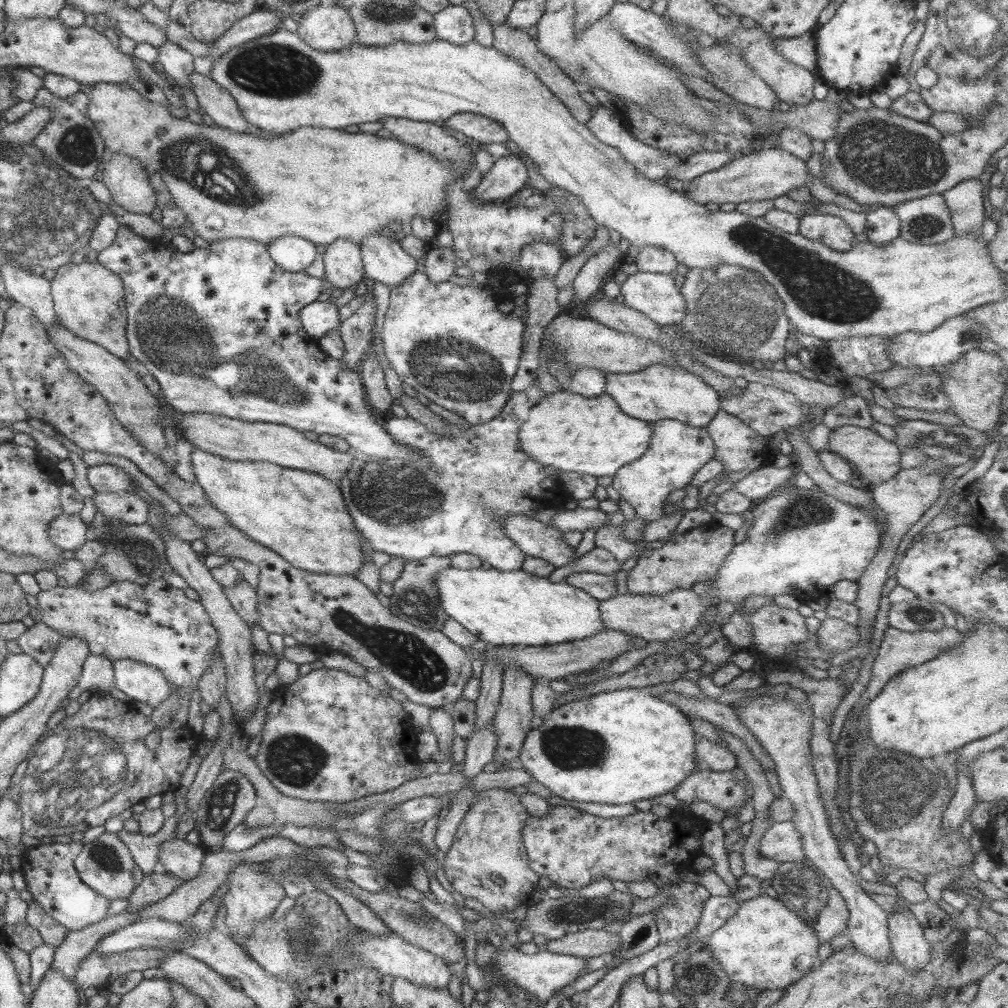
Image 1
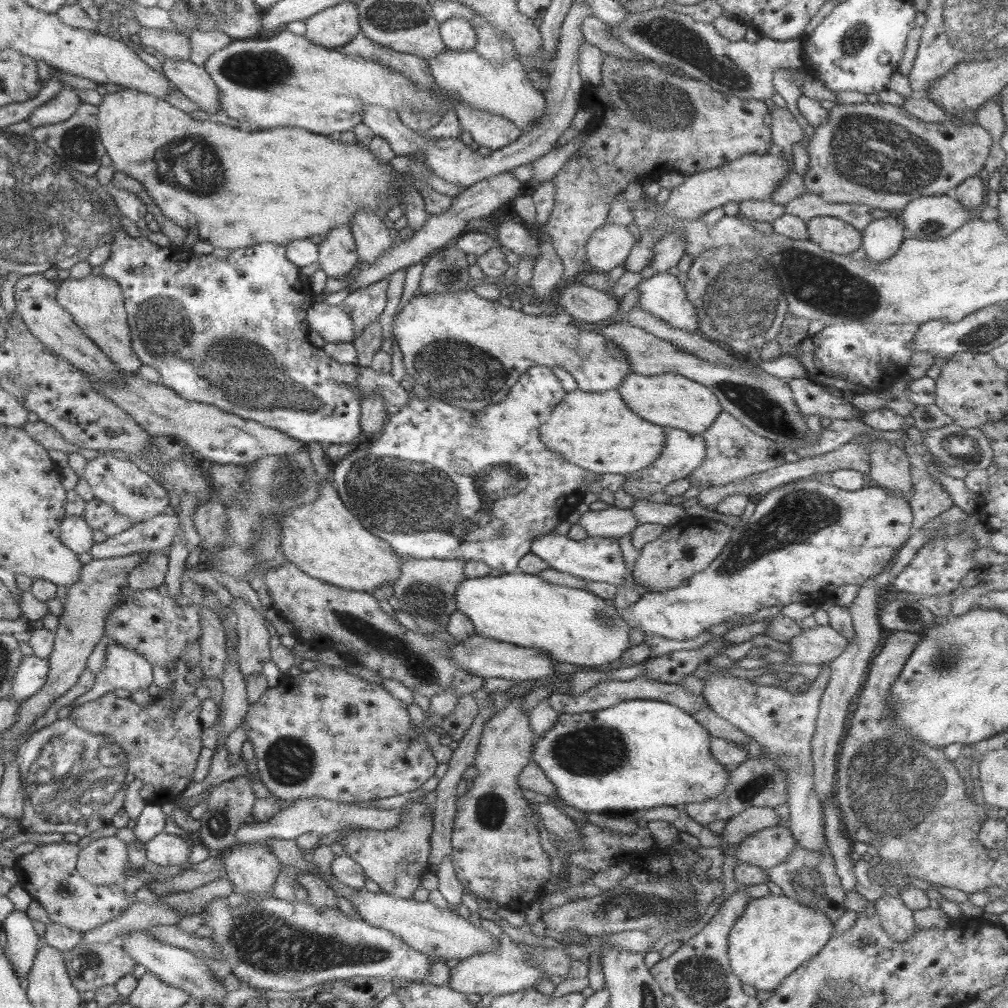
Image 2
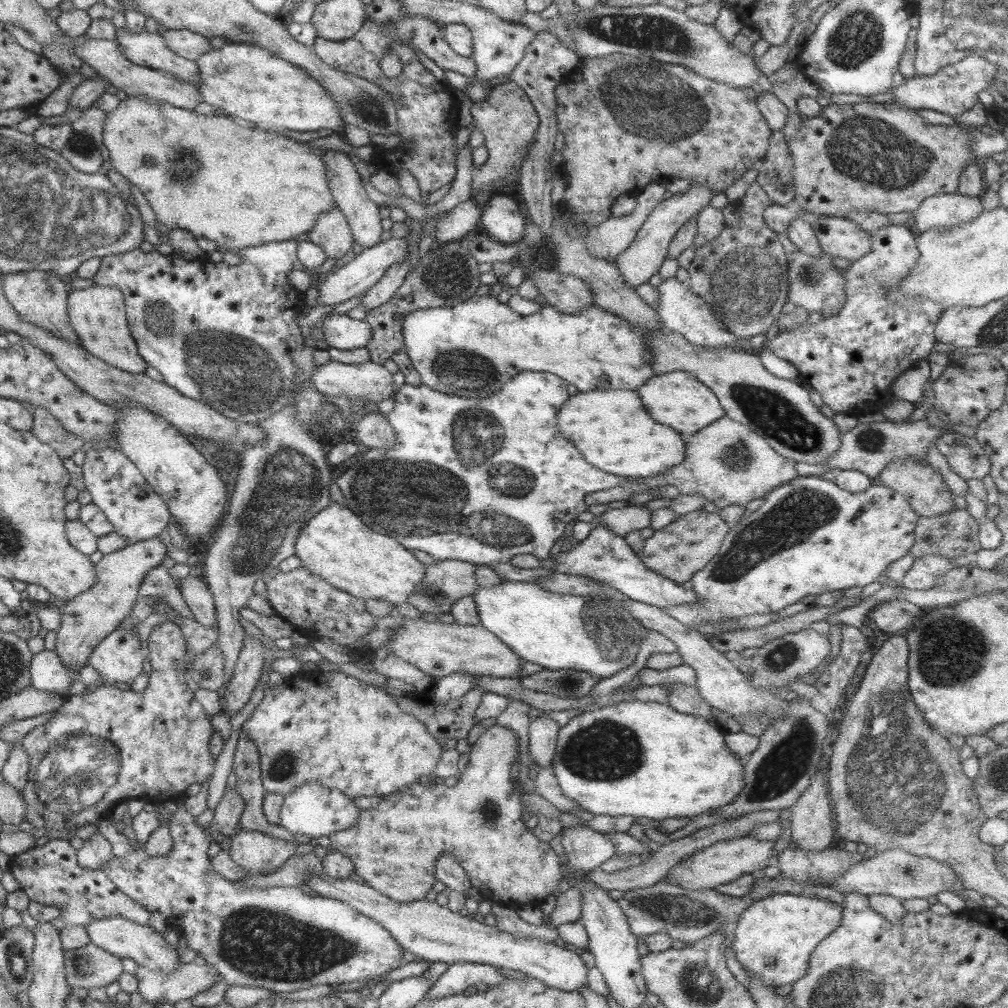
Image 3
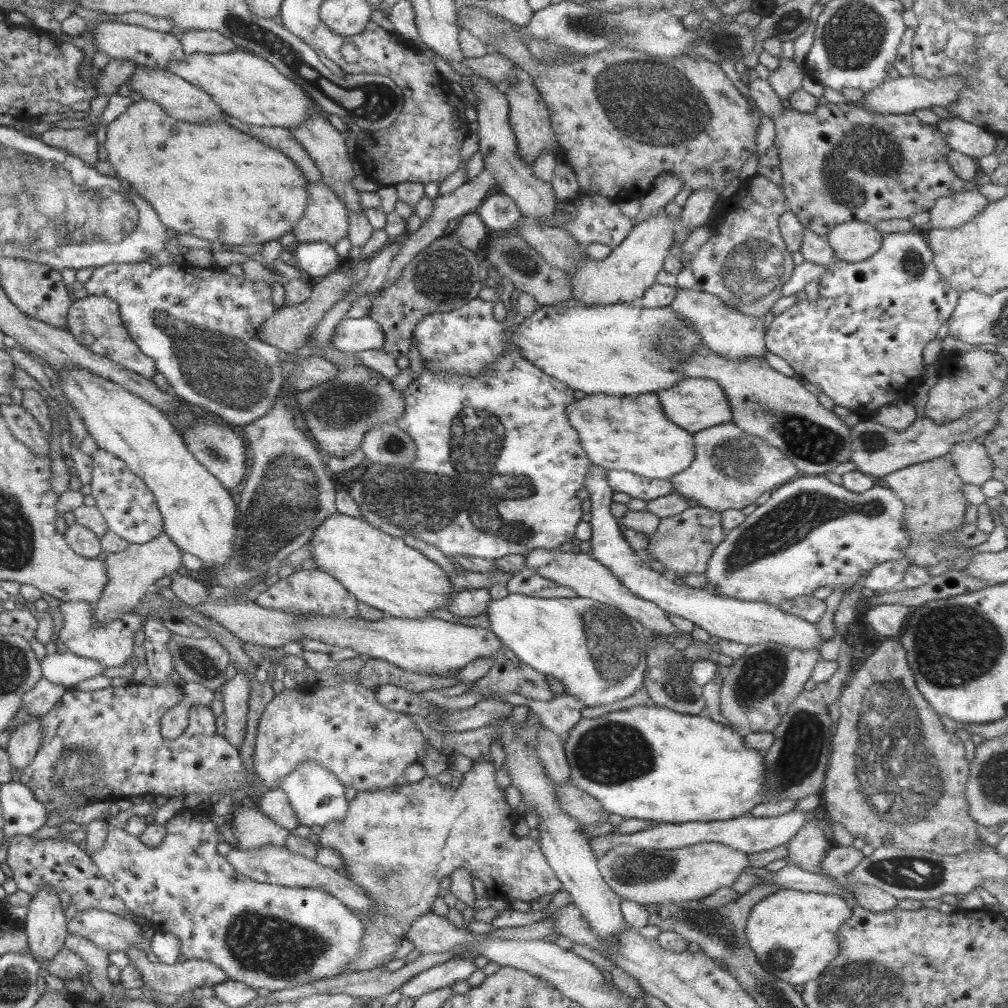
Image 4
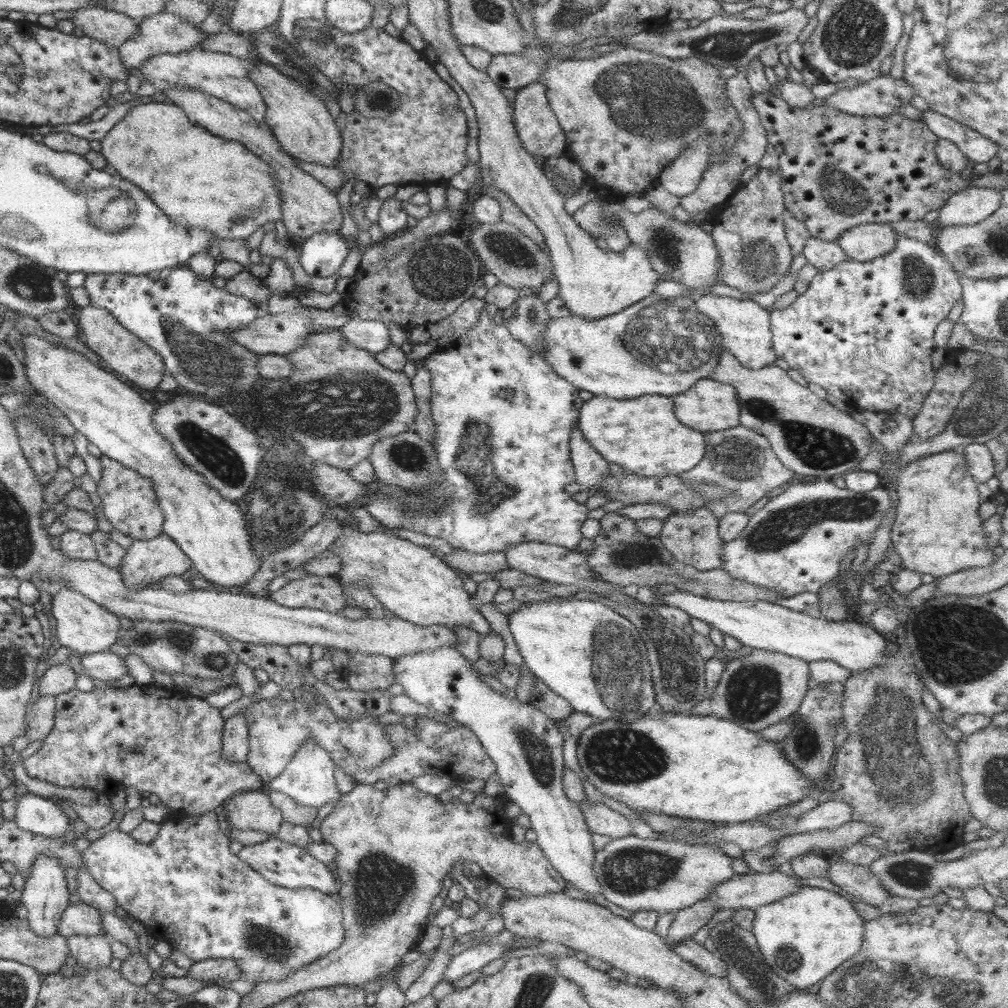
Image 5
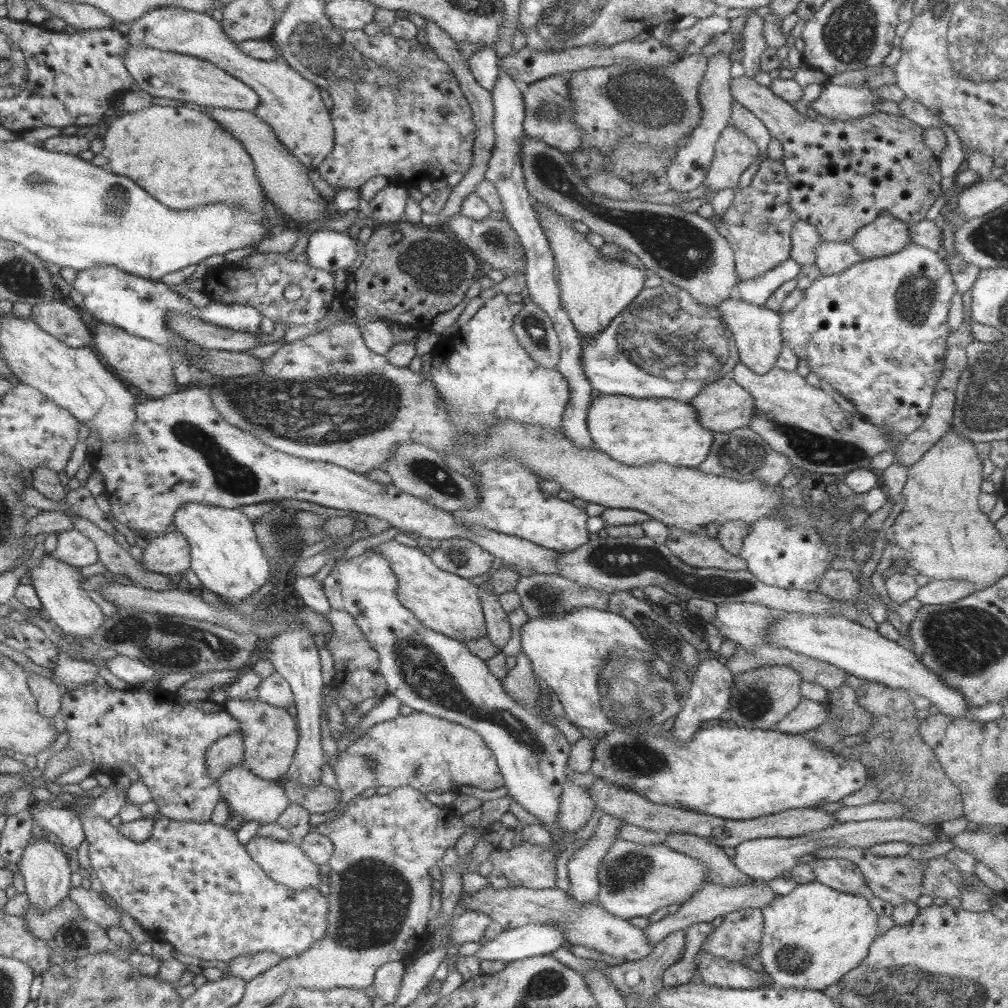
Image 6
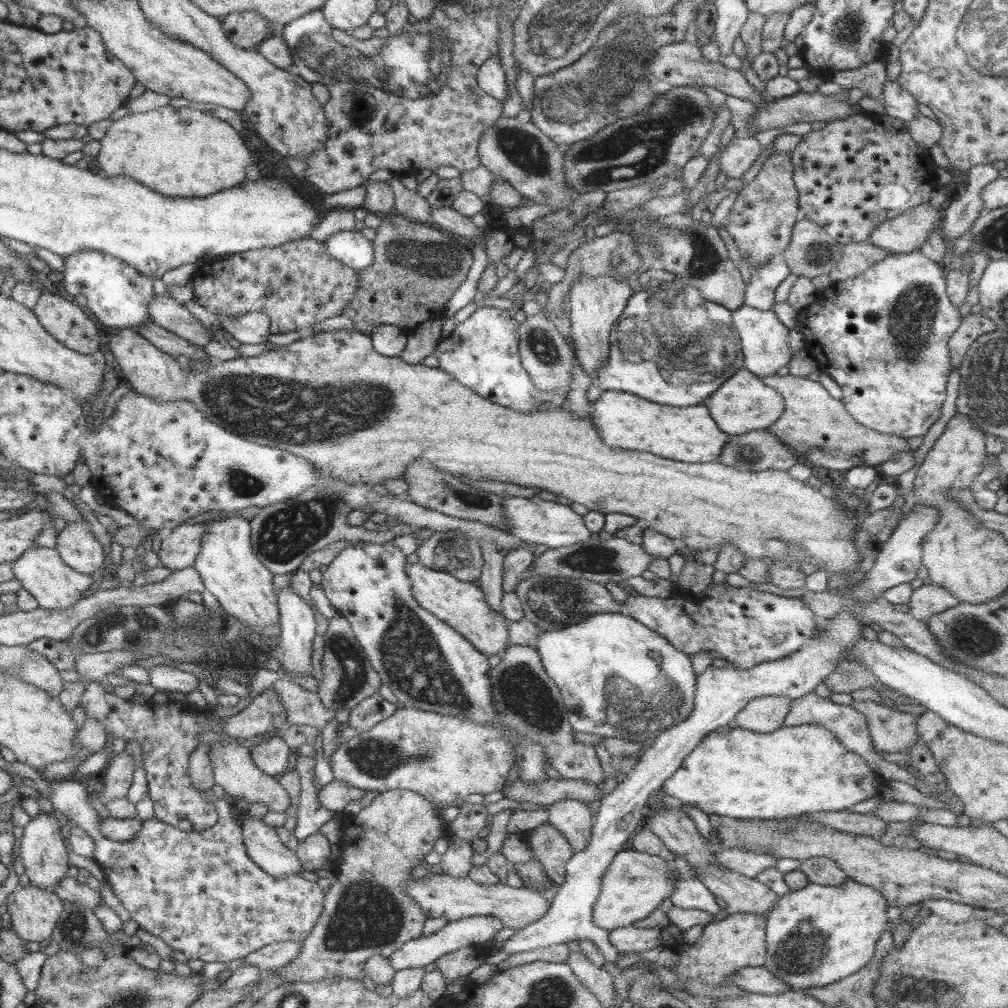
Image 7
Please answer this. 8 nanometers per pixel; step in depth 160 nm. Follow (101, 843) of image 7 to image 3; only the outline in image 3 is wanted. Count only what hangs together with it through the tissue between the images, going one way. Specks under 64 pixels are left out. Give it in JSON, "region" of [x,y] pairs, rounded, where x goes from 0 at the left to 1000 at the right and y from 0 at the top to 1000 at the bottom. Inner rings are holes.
{"region":[[[186,789],[177,791],[175,805],[167,818],[172,828],[172,840],[163,849],[149,849],[143,840],[133,838],[113,820],[110,812],[99,814],[96,817],[98,825],[111,840],[111,851],[101,857],[100,863],[125,890],[141,898],[149,907],[157,904],[167,921],[185,931],[187,946],[192,946],[198,953],[210,957],[221,974],[276,985],[294,984],[314,976],[336,977],[361,970],[368,973],[398,958],[401,942],[395,935],[371,912],[356,907],[341,895],[318,888],[308,889],[298,879],[246,881],[214,867],[204,847],[210,833],[200,818],[192,814],[193,810],[184,803]]]}

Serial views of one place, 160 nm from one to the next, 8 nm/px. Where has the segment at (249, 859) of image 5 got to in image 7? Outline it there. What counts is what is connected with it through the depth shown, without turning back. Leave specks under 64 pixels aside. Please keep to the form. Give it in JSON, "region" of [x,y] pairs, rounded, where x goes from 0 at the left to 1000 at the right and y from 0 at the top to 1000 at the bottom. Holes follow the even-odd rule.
{"region":[[[245,808],[239,820],[244,845],[259,863],[274,871],[302,865],[300,854],[296,854],[292,843],[280,837],[271,819]]]}

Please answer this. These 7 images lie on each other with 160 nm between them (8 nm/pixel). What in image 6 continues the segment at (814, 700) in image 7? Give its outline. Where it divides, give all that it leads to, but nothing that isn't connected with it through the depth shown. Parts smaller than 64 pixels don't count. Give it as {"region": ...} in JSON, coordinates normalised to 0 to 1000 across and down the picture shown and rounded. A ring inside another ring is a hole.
{"region":[[[797,691],[790,702],[771,718],[771,724],[782,728],[800,728],[816,719],[820,712],[820,705],[812,695]]]}

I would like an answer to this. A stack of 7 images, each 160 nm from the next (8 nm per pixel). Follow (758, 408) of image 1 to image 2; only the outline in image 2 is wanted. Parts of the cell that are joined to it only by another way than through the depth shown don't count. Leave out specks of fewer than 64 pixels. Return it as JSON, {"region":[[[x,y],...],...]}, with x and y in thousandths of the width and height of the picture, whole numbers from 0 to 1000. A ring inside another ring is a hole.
{"region":[[[803,375],[785,377],[783,383],[796,415],[801,416],[805,412],[812,412],[813,417],[842,417],[847,416],[849,407],[851,407],[844,400],[827,394],[818,385],[804,378]]]}

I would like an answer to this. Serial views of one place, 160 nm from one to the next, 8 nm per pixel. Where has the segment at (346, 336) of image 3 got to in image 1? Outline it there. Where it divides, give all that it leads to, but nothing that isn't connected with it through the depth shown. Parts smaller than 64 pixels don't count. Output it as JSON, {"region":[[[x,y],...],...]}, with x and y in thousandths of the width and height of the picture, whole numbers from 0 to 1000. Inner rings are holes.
{"region":[[[330,298],[312,299],[298,309],[302,327],[312,335],[319,335],[337,322],[335,304]]]}

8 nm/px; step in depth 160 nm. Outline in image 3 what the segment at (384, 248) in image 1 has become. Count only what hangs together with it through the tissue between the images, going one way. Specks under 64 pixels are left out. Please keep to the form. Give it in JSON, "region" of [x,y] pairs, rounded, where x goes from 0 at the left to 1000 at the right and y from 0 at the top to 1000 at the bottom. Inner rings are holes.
{"region":[[[321,148],[319,150],[318,156],[323,164],[322,170],[325,186],[327,186],[333,204],[345,219],[348,231],[350,232],[350,238],[357,244],[360,244],[360,246],[367,246],[375,242],[378,239],[377,234],[381,229],[377,222],[379,217],[377,217],[376,204],[362,190],[351,162],[339,150],[330,148]]]}

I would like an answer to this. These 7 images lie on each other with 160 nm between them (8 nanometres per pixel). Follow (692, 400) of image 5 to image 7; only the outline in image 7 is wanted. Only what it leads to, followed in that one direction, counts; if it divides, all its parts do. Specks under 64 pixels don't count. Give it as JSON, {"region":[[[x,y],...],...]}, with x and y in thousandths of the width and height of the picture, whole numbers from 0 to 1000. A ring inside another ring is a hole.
{"region":[[[740,364],[731,367],[696,401],[700,403],[708,420],[712,421],[712,426],[722,433],[762,426],[778,408],[776,393],[773,393],[768,385],[760,383],[755,374],[746,371]]]}

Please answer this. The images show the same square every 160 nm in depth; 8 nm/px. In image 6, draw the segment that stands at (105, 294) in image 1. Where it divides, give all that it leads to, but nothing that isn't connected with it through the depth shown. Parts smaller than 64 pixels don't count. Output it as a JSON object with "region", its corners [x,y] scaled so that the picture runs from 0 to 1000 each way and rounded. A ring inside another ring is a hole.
{"region":[[[97,318],[95,328],[91,330],[91,344],[96,350],[106,355],[111,367],[121,373],[129,381],[133,382],[139,389],[159,396],[179,388],[179,382],[173,375],[171,362],[172,355],[165,344],[154,339],[127,331],[122,325]]]}

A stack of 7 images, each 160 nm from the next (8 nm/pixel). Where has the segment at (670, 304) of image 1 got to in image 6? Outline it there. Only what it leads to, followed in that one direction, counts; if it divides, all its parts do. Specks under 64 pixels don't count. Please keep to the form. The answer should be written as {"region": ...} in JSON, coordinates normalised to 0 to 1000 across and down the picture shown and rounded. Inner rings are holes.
{"region":[[[728,295],[717,298],[710,306],[714,310],[714,314],[721,319],[722,326],[729,335],[734,360],[739,361],[750,371],[760,371],[765,365],[768,365],[778,342],[774,323],[775,313],[758,303],[750,304]]]}

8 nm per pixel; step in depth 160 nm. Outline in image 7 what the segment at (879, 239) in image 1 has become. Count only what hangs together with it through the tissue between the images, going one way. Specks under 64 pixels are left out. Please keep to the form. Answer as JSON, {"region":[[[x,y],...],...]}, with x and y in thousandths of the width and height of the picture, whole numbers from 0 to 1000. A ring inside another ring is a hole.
{"region":[[[912,248],[899,252],[881,252],[879,256],[867,261],[847,276],[826,279],[824,283],[812,289],[812,295],[808,300],[793,308],[792,329],[798,332],[798,346],[810,357],[813,369],[824,373],[834,385],[837,390],[834,399],[841,407],[841,411],[851,420],[876,431],[901,436],[919,432],[923,424],[933,415],[936,399],[939,393],[940,373],[945,365],[941,354],[941,337],[953,320],[952,309],[938,290],[938,268],[938,261],[927,260]]]}

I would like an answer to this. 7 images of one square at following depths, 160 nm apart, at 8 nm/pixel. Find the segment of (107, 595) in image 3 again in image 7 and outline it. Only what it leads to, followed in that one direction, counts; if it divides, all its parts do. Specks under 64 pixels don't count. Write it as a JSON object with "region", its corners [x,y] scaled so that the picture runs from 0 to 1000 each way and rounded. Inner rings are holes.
{"region":[[[200,519],[175,522],[171,530],[157,540],[155,545],[162,562],[171,566],[190,563],[199,547],[200,531]]]}

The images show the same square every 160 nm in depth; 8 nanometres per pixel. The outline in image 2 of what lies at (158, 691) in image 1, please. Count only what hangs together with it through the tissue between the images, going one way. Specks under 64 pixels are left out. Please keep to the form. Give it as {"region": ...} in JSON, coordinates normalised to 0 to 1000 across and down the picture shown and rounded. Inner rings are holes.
{"region":[[[109,638],[105,644],[103,665],[94,671],[93,681],[75,692],[75,699],[92,695],[115,683],[129,688],[146,684],[152,677],[152,661],[134,645],[117,638]]]}

